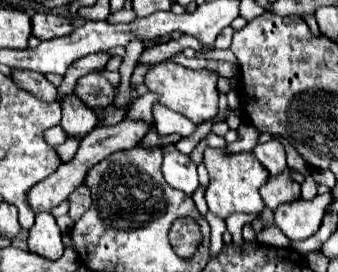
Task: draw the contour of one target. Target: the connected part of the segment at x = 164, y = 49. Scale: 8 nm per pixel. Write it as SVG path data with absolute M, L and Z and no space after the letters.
M182 36L178 40L168 40L168 42L158 42L150 48L144 48L140 60L138 60L138 66L148 66L148 64L156 64L156 62L164 62L164 60L170 60L172 56L176 56L178 52L182 52L184 48L194 48L196 52L210 52L214 50L212 48L202 48L202 42L194 40L194 36Z

